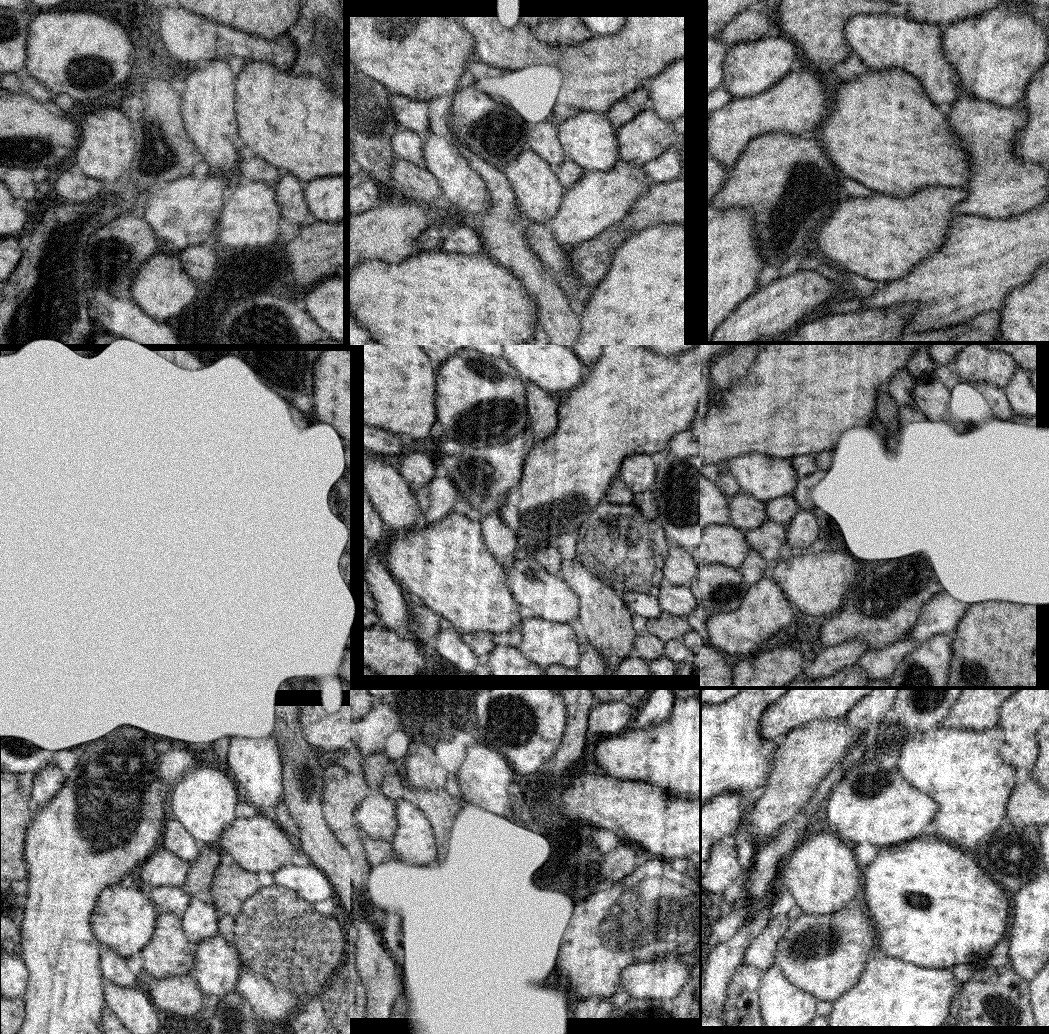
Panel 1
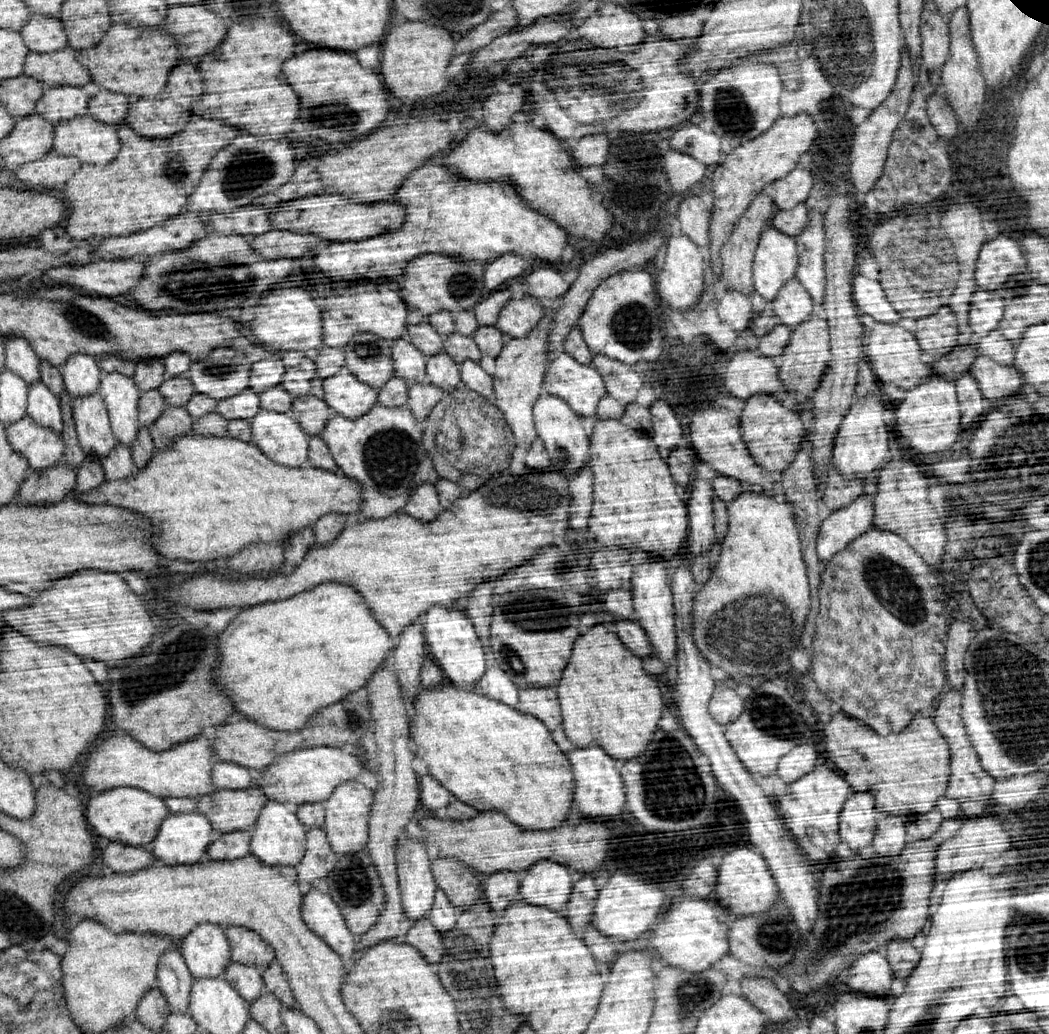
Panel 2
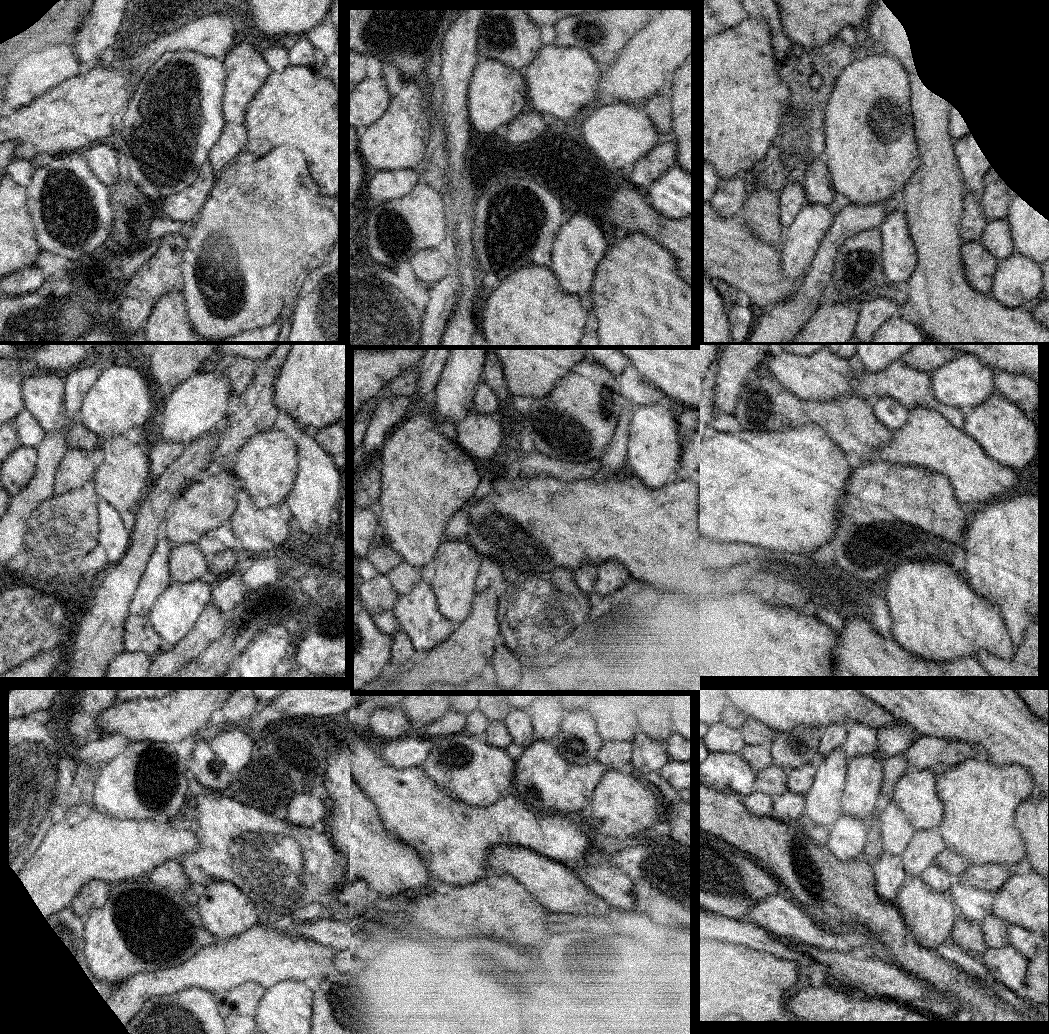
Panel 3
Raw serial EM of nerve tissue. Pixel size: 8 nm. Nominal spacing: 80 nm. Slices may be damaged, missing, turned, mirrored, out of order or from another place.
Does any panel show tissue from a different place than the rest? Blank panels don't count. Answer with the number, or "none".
none

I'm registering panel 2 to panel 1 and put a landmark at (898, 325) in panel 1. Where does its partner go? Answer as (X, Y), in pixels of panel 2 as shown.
(114, 521)

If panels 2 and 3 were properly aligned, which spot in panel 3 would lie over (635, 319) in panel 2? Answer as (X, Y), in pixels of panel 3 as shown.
(328, 625)

